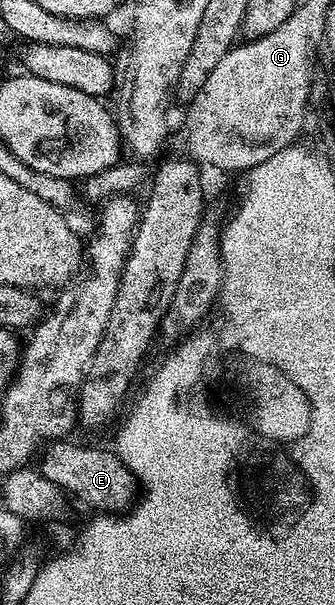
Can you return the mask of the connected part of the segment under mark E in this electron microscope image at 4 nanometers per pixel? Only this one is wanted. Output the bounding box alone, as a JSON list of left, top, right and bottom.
[37,438,137,513]

